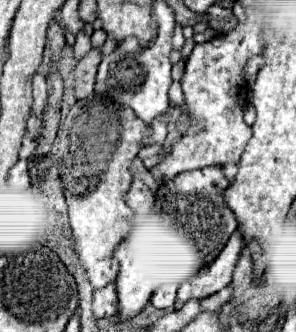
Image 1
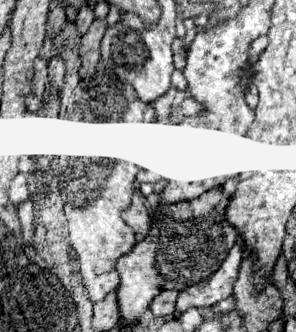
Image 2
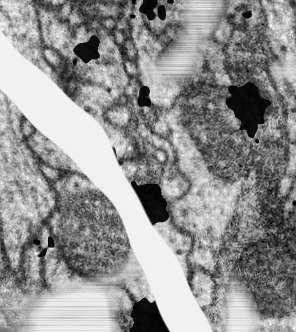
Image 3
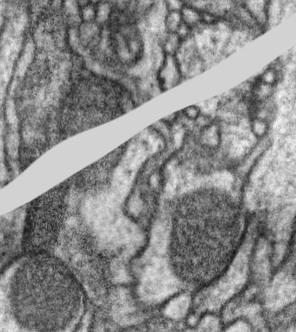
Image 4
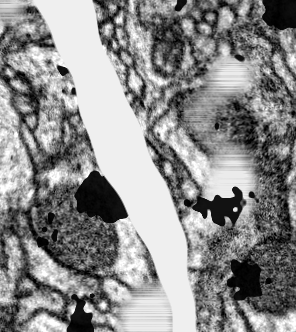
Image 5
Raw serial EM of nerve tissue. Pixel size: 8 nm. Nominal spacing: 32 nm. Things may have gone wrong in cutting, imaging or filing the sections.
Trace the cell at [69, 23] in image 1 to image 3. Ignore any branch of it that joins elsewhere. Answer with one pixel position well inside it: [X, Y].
[233, 3]

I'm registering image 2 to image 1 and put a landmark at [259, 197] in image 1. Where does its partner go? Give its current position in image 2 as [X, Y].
[258, 206]

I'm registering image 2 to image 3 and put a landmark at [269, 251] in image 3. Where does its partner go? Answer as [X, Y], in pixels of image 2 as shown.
[33, 283]

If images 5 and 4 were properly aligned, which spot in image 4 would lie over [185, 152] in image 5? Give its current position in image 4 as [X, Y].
[132, 166]

